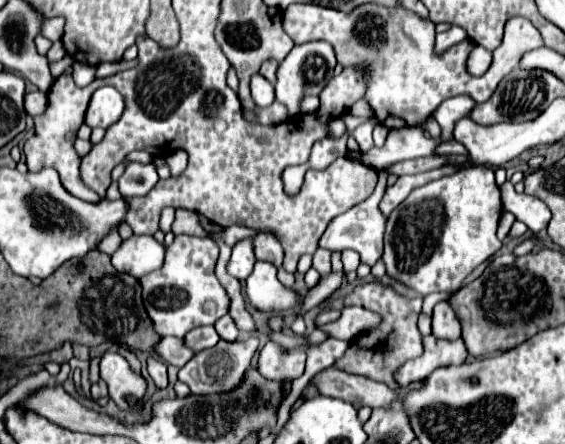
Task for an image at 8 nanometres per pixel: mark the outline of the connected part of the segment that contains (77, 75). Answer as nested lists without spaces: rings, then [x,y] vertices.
[[[74,63],[72,65],[72,77],[74,77],[74,81],[76,81],[76,85],[88,85],[88,83],[92,83],[94,79],[96,79],[96,67],[92,67],[92,65],[84,65],[84,63]]]

